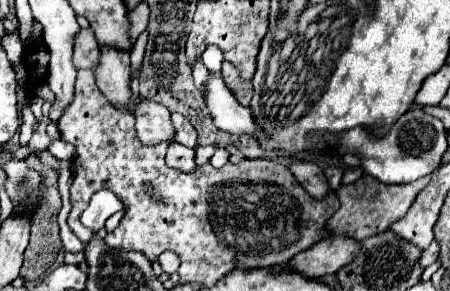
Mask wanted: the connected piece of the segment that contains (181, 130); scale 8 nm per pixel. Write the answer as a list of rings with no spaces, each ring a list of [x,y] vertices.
[[[172,114],[172,124],[176,130],[176,142],[184,144],[188,148],[194,148],[198,142],[198,132],[196,128],[190,124],[190,120],[184,114]]]

